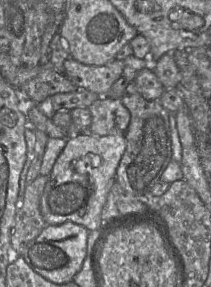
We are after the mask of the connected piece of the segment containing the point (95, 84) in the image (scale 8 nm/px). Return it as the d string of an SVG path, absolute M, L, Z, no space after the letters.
M72 58L64 62L64 75L78 88L106 95L121 76L126 61L113 59L102 66L84 65Z

